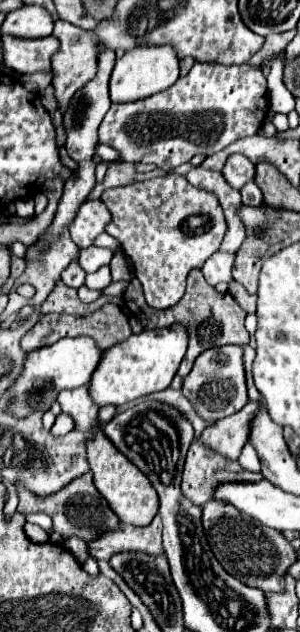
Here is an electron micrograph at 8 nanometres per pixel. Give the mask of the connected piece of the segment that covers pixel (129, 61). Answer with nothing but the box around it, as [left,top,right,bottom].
[109,45,179,103]

